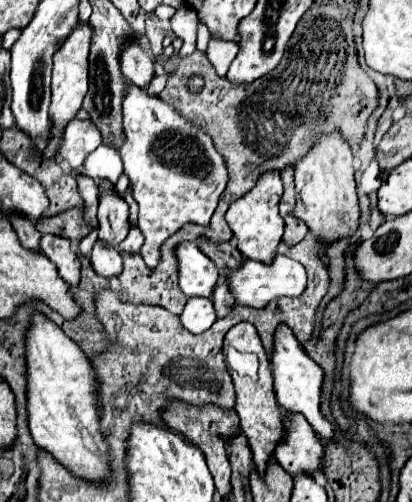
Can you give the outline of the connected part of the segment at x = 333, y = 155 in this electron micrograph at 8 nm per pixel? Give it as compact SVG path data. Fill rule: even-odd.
M334 129L328 135L318 135L312 143L310 151L302 155L294 165L294 181L296 181L296 207L294 215L302 219L312 233L322 237L324 245L352 235L358 227L358 197L356 197L356 183L354 183L354 155L350 145L344 141L340 129Z

